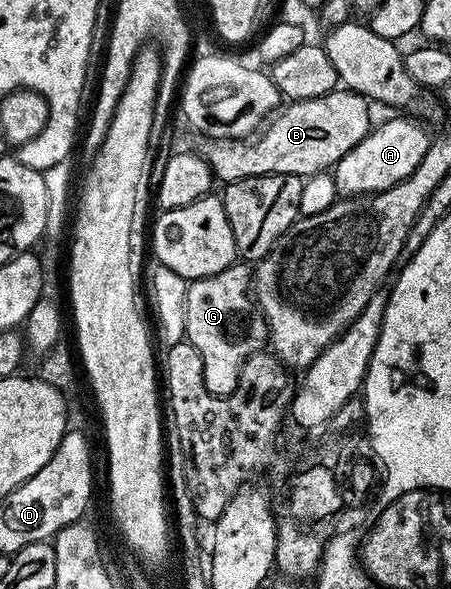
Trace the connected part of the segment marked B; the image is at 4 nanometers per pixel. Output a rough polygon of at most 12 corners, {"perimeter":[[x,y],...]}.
{"perimeter":[[346,88],[201,153],[223,184],[327,172],[371,133]]}

